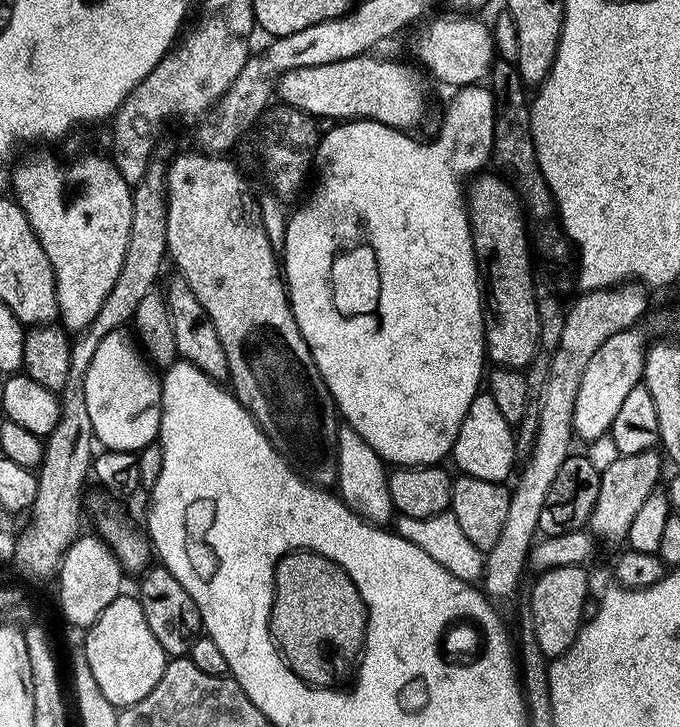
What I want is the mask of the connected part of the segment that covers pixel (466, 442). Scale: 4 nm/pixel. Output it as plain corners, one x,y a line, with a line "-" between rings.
488,390
477,392
474,402
470,402
470,410
466,410
466,418
462,418
462,430
458,430
450,460
460,467
459,471
463,475
482,478
482,482
495,484
504,484
512,467
518,464
513,425
508,424
502,416

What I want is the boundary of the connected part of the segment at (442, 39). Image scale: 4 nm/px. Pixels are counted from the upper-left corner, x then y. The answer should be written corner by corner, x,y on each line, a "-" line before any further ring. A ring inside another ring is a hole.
456,14
453,20
434,20
428,29
421,34
416,42
416,54
421,62
437,76
444,84
453,84
453,89
459,90
469,86
479,85
489,79
493,65
498,57
496,55
496,43
492,37
491,27
480,20
470,20
469,15

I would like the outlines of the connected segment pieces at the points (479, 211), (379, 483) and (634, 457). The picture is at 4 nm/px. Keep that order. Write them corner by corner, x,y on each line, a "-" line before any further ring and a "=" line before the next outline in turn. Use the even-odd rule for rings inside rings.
477,175
466,188
472,245
480,279
486,289
486,356
493,365
501,368
524,370
540,345
540,311
536,280
532,277
534,248
530,243
530,224
517,189
500,176
488,175
=
341,423
338,430
338,474
335,487
344,504
373,526
393,523
394,509
388,485
389,469
386,462
348,423
=
652,449
642,451
640,454
619,455
610,466
601,469
598,501
588,523
589,531
601,541
610,542
625,541
630,530
630,525
634,522
635,515
648,499
662,474
662,456
659,451

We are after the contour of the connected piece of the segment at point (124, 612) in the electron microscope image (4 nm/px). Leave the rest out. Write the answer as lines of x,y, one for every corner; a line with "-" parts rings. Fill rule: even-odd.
121,594
102,610
100,617
87,629
88,637
84,640
82,651
86,662
90,662
90,671
98,681
102,695
113,704
117,710
134,706
134,702
142,702
164,673
166,655
154,636
150,625
146,622
137,597

